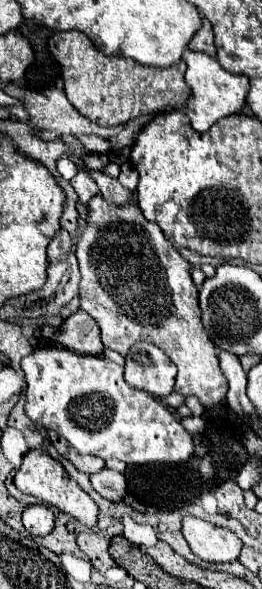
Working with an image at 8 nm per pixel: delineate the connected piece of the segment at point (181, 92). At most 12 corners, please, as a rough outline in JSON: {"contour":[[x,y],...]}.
{"contour":[[78,30],[48,46],[98,126],[182,110],[184,62],[108,58]]}

